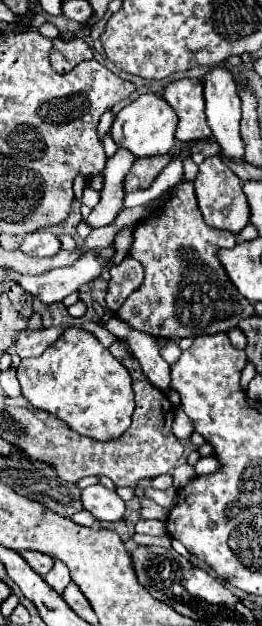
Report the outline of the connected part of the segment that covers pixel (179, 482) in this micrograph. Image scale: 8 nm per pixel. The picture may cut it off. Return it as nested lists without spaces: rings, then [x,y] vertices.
[[[182,464],[182,466],[176,466],[174,472],[172,472],[172,478],[174,478],[174,486],[180,488],[180,486],[186,486],[188,480],[192,480],[196,474],[194,474],[194,468],[188,466],[188,464]]]

